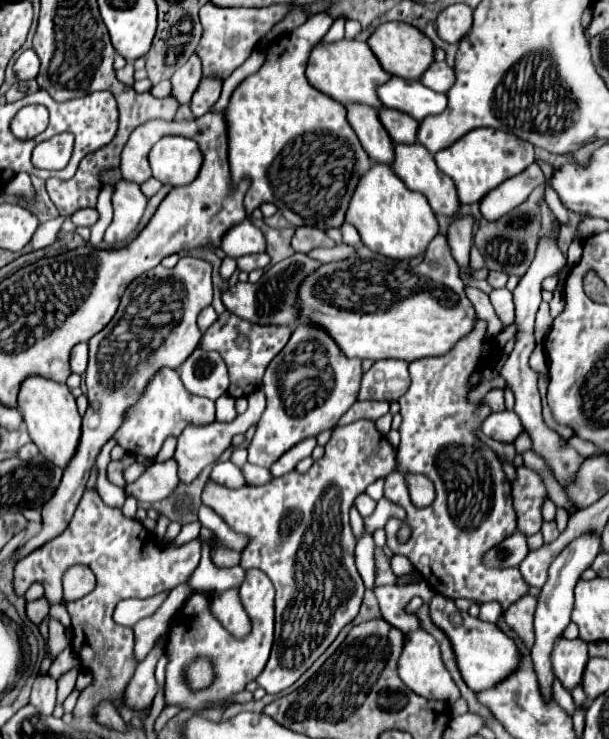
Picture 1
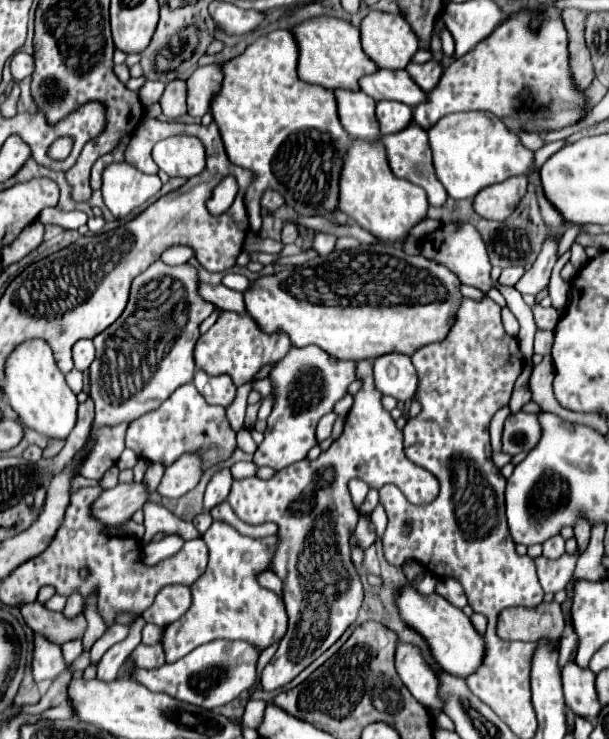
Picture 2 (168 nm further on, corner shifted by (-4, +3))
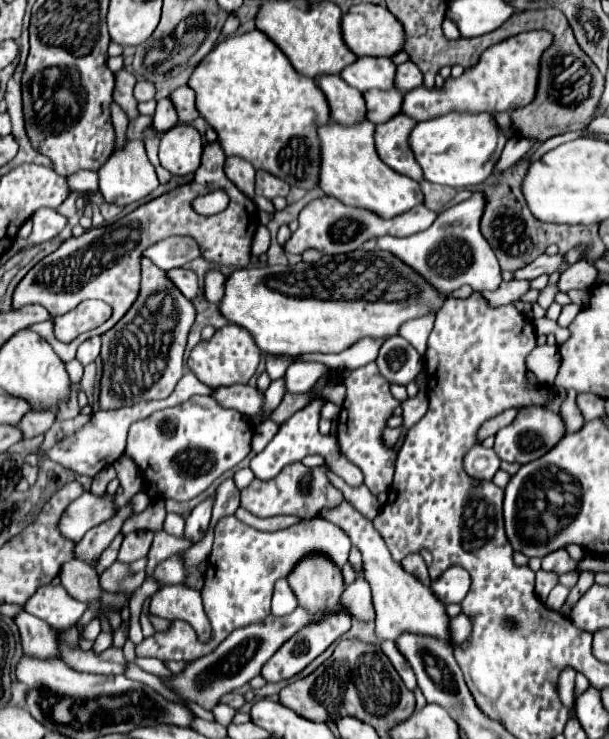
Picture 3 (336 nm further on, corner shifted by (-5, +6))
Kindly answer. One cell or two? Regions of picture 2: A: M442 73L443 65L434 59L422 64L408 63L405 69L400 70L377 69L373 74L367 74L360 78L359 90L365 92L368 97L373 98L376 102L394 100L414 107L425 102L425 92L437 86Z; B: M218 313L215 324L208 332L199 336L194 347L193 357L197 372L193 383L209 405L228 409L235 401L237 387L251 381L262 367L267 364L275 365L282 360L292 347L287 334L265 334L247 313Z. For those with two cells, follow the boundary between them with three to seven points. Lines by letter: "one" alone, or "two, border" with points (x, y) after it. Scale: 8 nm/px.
A: two, border (405, 68), (409, 77), (424, 93)
B: two, border (197, 370), (201, 369), (209, 376), (225, 374), (236, 387)

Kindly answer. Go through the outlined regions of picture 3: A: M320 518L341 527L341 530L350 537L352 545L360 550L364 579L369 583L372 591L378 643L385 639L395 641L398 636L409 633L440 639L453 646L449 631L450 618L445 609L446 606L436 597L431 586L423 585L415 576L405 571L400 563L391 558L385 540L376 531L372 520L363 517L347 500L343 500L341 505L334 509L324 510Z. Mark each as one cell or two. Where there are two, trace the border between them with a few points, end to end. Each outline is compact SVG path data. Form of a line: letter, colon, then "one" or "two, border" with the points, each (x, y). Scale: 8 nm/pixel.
A: one

